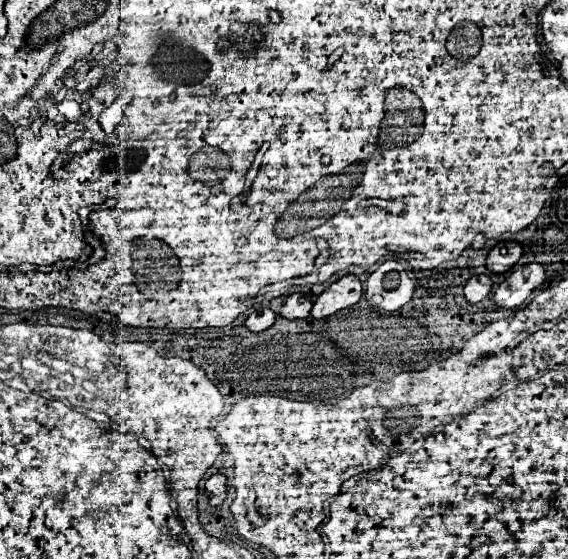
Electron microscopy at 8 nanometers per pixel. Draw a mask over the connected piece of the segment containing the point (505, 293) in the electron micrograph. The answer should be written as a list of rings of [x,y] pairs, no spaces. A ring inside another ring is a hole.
[[[525,264],[525,266],[515,266],[511,274],[497,286],[495,290],[495,304],[501,308],[517,308],[521,306],[533,290],[537,290],[545,280],[543,266],[539,264]]]

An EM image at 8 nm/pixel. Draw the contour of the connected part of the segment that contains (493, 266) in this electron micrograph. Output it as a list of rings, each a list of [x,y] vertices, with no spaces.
[[[499,242],[495,248],[491,248],[487,256],[487,268],[495,274],[503,274],[517,264],[521,254],[523,248],[519,242]]]

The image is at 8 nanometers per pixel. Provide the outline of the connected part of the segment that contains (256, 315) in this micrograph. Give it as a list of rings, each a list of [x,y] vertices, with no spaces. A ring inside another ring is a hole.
[[[259,308],[259,310],[251,312],[251,316],[245,320],[245,326],[251,332],[263,332],[275,324],[275,318],[277,316],[271,308]]]

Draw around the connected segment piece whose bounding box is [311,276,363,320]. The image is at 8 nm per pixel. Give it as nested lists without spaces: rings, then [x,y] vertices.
[[[343,276],[337,282],[329,284],[327,290],[317,298],[317,302],[311,308],[311,316],[323,320],[343,308],[349,308],[359,302],[361,292],[363,290],[357,276]]]

